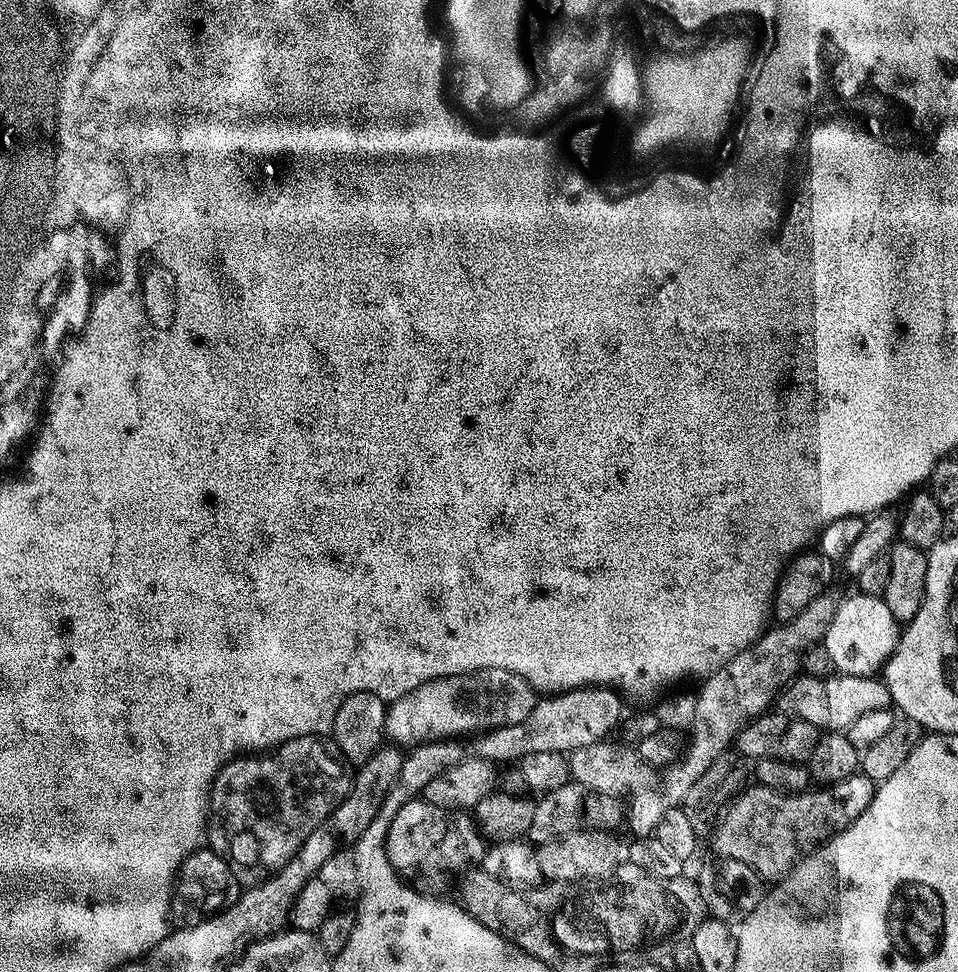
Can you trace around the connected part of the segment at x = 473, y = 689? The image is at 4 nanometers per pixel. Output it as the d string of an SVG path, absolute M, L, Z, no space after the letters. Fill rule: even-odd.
M488 670L483 674L469 674L467 676L447 676L446 678L440 678L438 680L431 680L430 682L426 682L422 686L418 686L414 690L410 690L410 694L406 694L402 698L391 701L391 703L387 705L387 716L385 718L384 730L387 739L396 746L405 746L404 744L411 744L408 746L417 746L420 744L431 744L433 741L448 742L453 738L460 738L456 736L468 736L471 734L471 732L481 732L481 734L487 734L489 732L495 731L496 729L514 726L515 724L523 724L524 719L532 713L537 702L538 693L536 689L530 687L527 680L522 679L522 677L520 677L518 674L514 674L513 672L497 672L495 670Z

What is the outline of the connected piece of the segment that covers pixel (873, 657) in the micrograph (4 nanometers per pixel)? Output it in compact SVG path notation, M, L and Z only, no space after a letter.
M859 590L853 592L853 596L837 603L836 612L824 631L822 646L837 673L875 677L896 653L902 628L894 614L890 614L890 606L886 606L883 595L871 596Z

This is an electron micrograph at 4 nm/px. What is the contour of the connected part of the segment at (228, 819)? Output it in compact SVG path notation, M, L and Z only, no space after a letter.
M303 736L287 740L271 756L272 760L267 760L264 754L244 754L229 760L217 774L214 785L214 816L220 819L219 851L248 886L267 881L273 872L286 866L304 840L331 817L353 790L353 769L331 739Z

